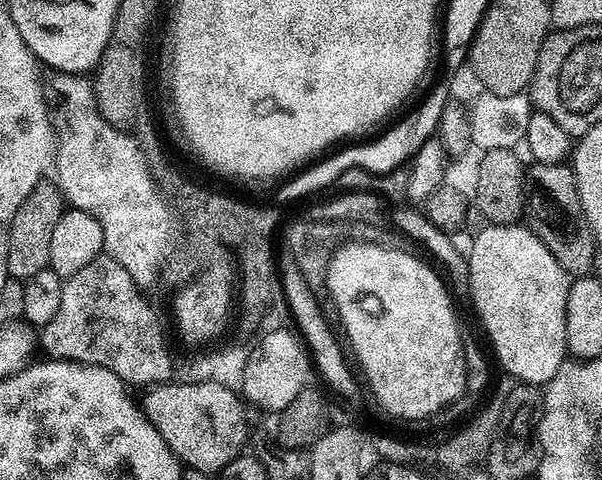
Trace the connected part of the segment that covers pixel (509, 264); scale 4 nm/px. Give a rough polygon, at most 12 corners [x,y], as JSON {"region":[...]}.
{"region":[[490,223],[469,301],[502,372],[546,386],[569,357],[569,274],[530,228]]}

